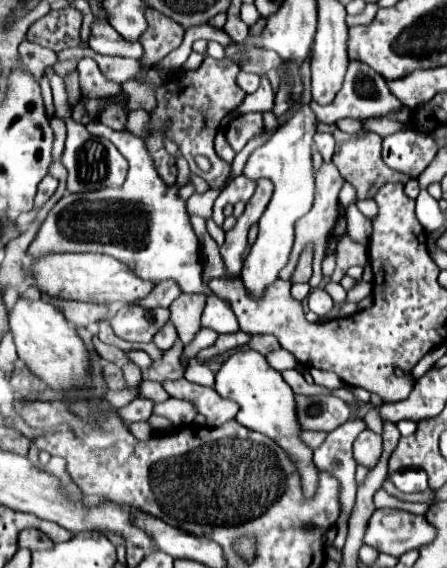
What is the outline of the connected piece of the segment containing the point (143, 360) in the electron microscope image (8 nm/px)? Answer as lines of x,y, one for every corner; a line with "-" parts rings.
131,350
126,352
126,355
141,369
147,368
152,364
152,359
150,358
150,356
142,350

